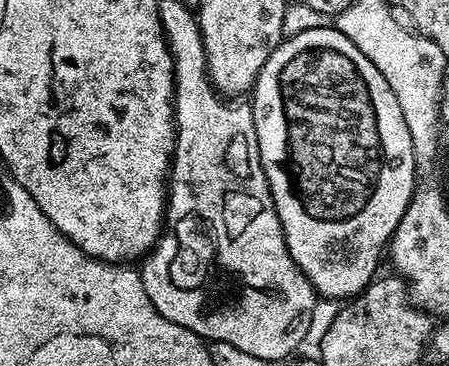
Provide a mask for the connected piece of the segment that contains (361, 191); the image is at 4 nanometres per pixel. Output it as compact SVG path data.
M331 26L310 29L306 33L298 33L281 41L258 73L256 86L250 92L250 106L252 120L256 126L260 160L272 190L272 200L284 230L284 240L290 249L290 257L294 257L296 268L310 281L317 296L337 301L351 300L359 295L377 274L376 265L380 261L380 254L383 251L385 254L392 234L396 232L398 221L402 221L402 213L406 213L412 193L418 187L416 154L412 148L410 129L406 129L402 108L398 106L398 97L394 97L390 85L386 85L386 77L382 77L382 73L374 69L370 57L366 57L366 53L362 53L358 45L354 45L354 41L350 41L342 32L337 31L335 26Z

